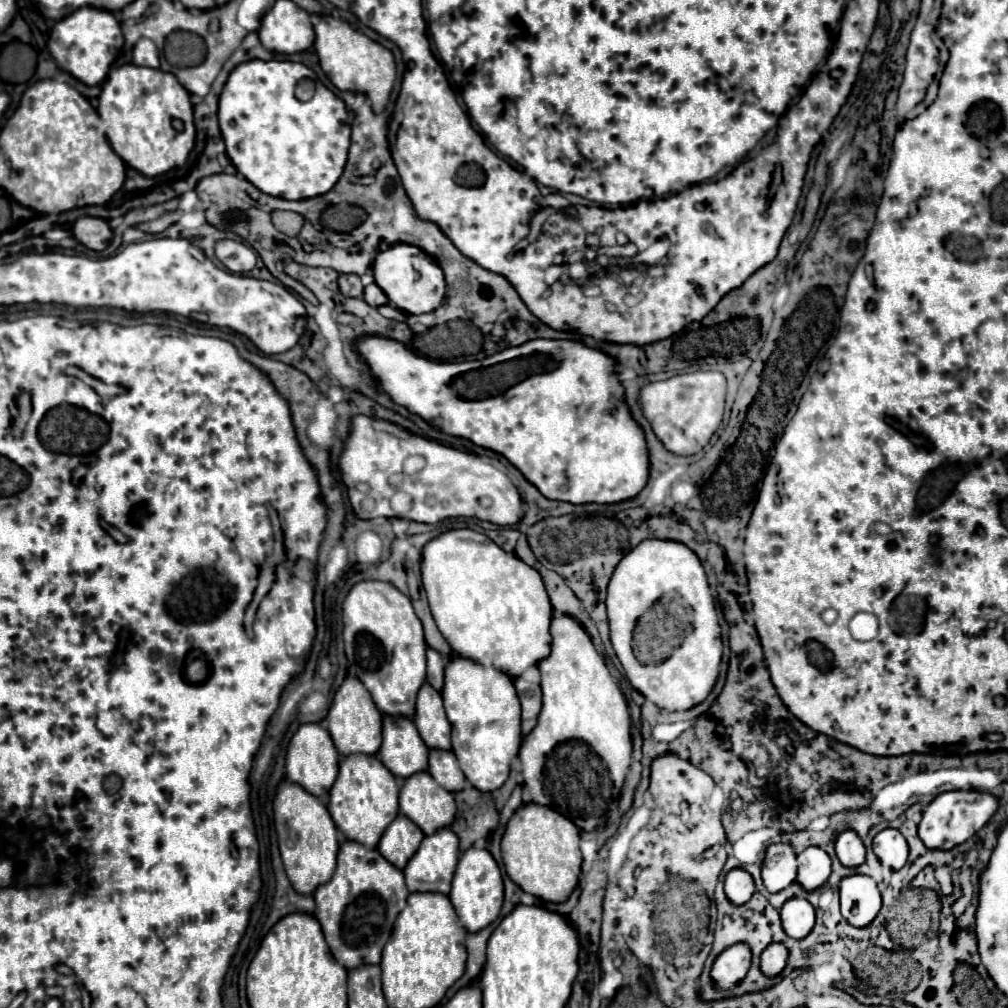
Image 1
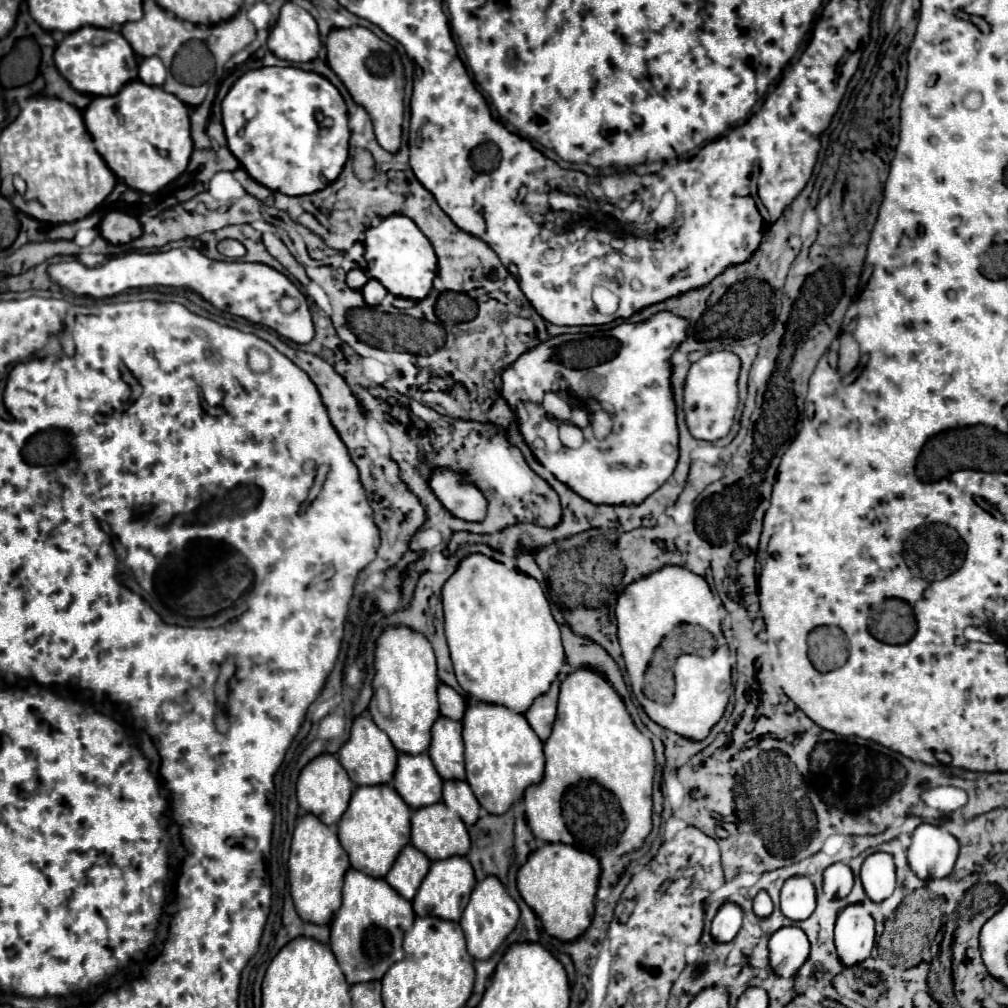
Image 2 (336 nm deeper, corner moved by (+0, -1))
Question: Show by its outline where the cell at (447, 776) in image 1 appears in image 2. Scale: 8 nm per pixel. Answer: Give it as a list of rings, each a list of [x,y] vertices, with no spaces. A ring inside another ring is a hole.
[[[445,780],[443,782],[443,802],[457,814],[467,826],[477,822],[479,802],[473,796],[469,784],[465,780]]]

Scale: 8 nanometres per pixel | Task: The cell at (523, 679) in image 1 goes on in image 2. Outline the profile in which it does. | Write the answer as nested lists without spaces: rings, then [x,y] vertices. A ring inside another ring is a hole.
[[[553,682],[551,688],[539,698],[535,698],[531,708],[525,712],[527,722],[531,724],[531,728],[543,742],[551,734],[551,726],[553,726],[555,710],[557,710],[557,694],[559,694],[559,682]]]

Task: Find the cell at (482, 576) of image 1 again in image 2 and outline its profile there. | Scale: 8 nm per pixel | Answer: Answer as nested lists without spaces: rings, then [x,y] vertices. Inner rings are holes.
[[[469,554],[459,562],[449,582],[445,582],[441,600],[445,610],[445,636],[457,682],[471,698],[501,704],[523,714],[537,696],[549,690],[549,684],[557,678],[559,668],[565,662],[565,654],[559,626],[551,616],[547,596],[535,578],[519,570],[511,570],[485,554]]]

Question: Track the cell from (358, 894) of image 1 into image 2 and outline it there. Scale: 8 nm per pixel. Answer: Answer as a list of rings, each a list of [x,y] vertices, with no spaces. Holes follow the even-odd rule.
[[[349,868],[343,884],[341,908],[331,918],[329,946],[349,984],[381,980],[391,964],[403,958],[403,934],[413,926],[415,912],[385,878],[373,878],[361,870]]]

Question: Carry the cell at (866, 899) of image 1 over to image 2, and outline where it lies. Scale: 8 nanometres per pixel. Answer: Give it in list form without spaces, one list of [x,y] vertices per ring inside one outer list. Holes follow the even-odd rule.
[[[861,902],[841,910],[835,922],[835,946],[843,964],[863,962],[875,946],[875,920]]]

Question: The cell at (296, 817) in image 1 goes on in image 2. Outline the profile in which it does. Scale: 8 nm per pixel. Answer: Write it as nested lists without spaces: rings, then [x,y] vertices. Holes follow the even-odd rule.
[[[313,814],[299,816],[291,840],[289,884],[291,884],[291,898],[295,902],[295,910],[305,922],[329,924],[331,916],[341,906],[341,886],[347,868],[349,868],[349,858],[343,846],[339,844],[337,832],[331,826],[325,826]]]

